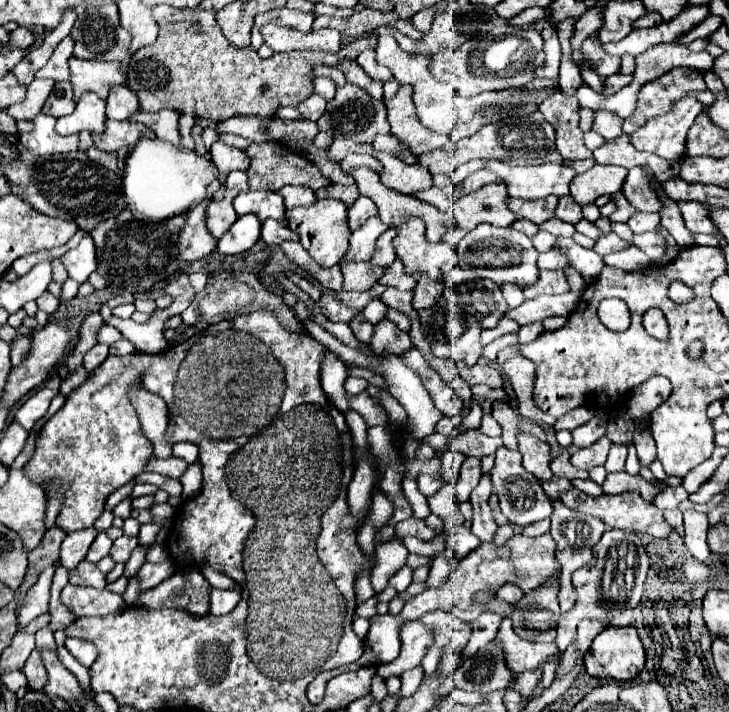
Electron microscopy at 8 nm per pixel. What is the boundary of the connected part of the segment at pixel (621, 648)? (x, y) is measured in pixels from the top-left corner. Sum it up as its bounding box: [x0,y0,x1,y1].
[585,626,645,682]

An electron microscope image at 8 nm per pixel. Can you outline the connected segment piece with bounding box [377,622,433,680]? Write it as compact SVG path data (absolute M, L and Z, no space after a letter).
M409 622L409 626L405 626L405 630L401 630L401 644L403 644L403 648L401 648L399 658L391 664L377 668L377 674L383 680L387 680L391 676L401 676L405 670L419 666L425 652L433 644L433 632L421 622Z

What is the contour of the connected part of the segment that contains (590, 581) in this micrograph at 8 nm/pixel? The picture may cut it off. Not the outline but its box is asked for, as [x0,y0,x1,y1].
[555,530,649,652]

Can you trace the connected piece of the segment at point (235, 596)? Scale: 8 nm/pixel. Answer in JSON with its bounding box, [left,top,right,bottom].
[209,586,239,616]

